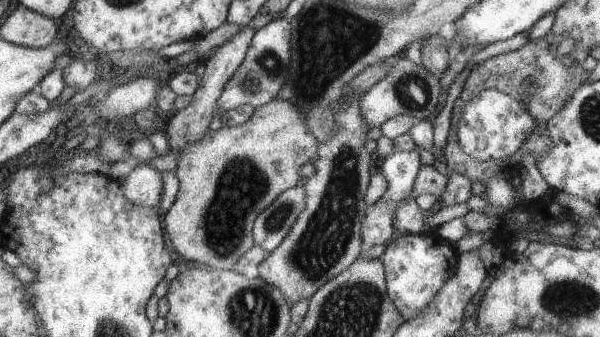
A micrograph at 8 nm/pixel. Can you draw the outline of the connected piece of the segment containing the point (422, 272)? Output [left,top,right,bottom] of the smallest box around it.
[379,233,459,320]

